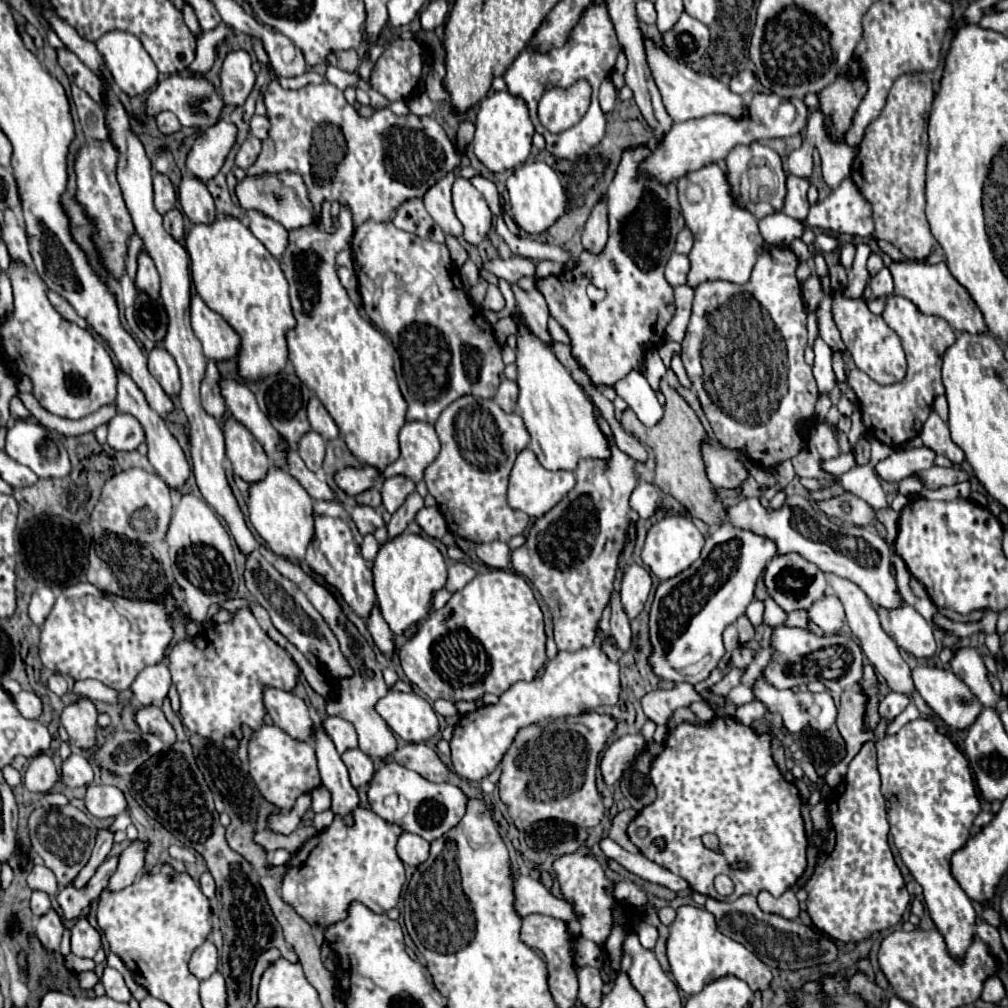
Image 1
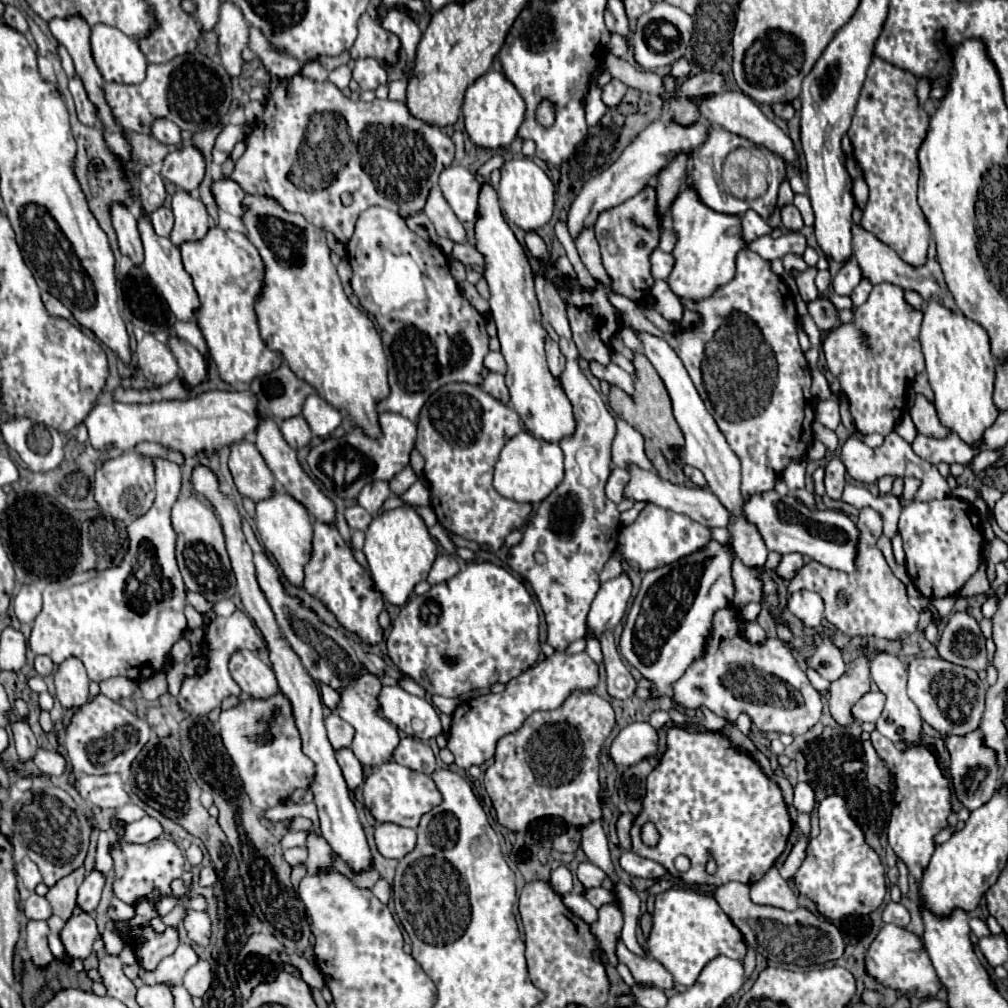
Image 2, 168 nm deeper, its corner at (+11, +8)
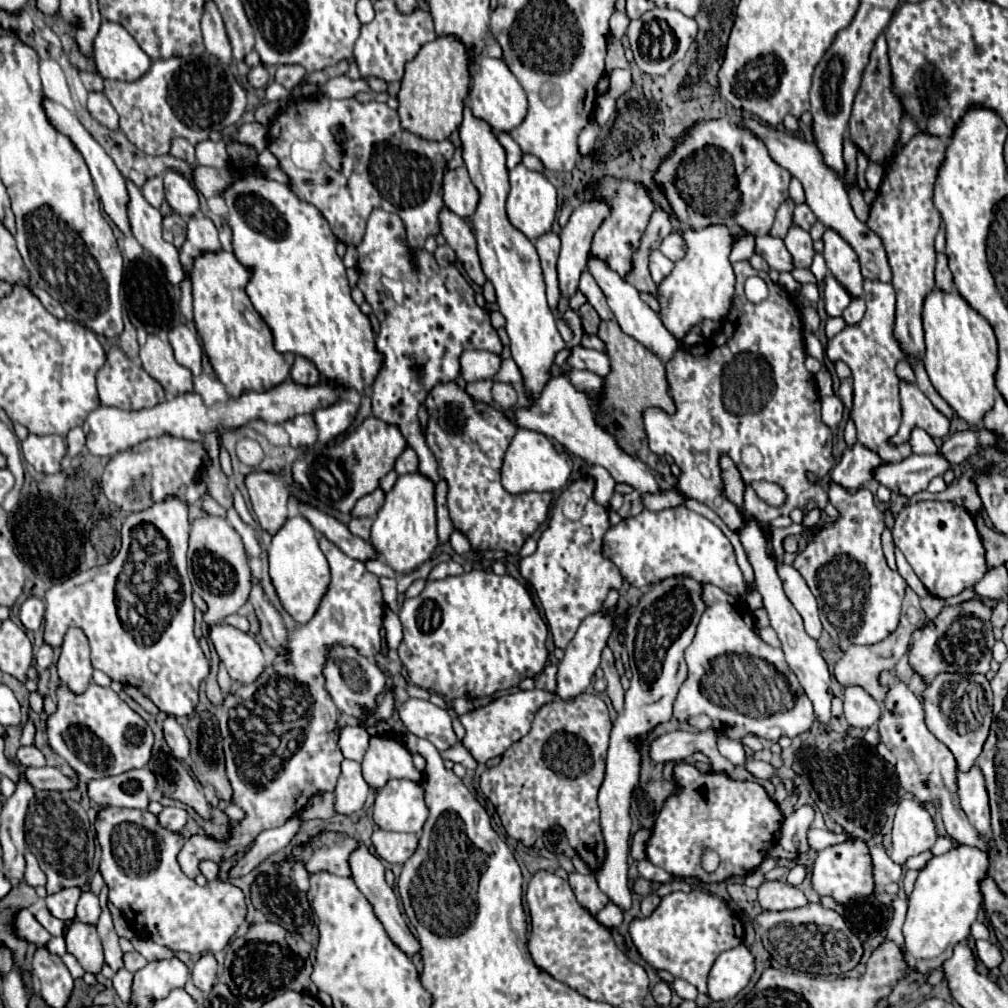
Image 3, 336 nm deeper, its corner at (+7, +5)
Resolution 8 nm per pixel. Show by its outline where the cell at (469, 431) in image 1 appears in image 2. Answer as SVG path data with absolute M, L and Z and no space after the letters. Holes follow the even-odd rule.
M449 382L435 390L419 414L417 450L425 458L425 476L431 484L431 508L439 524L457 536L499 550L505 536L523 528L533 506L503 498L493 488L493 468L501 448L523 430L519 414L485 394L481 386Z

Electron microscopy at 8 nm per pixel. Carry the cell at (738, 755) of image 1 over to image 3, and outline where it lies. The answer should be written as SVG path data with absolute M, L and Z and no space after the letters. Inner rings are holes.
M687 761L675 763L673 777L679 789L675 795L669 795L665 799L645 847L647 859L653 865L665 869L673 877L681 877L681 879L695 877L703 883L719 883L729 877L749 875L753 869L757 869L763 863L769 849L779 843L783 813L779 805L767 795L767 791L757 781L737 781L727 773L701 773L695 765ZM707 849L715 851L721 857L721 865L715 873L705 873L701 867L701 857Z

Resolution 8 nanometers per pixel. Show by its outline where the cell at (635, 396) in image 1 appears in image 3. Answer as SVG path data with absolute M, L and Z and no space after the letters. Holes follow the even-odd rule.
M575 347L573 355L569 357L569 365L575 369L585 369L585 371L593 371L601 377L607 377L611 373L611 365L605 353L593 351L593 349L585 349L585 347Z

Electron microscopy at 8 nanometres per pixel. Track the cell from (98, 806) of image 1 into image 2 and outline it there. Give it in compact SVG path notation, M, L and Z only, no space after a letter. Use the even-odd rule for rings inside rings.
M119 774L105 776L79 776L77 790L83 800L99 808L119 808L129 802L129 794L123 788L123 780Z

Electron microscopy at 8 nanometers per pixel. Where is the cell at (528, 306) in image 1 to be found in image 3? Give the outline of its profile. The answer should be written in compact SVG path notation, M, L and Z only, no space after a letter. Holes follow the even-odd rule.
M555 375L549 379L549 383L545 385L541 397L537 399L537 403L533 403L531 407L527 409L521 409L517 411L515 415L511 411L507 411L509 417L519 425L519 427L525 427L525 429L533 429L533 431L539 431L539 433L545 433L547 437L553 437L555 441L559 441L565 449L569 449L573 455L579 455L583 461L591 463L591 465L601 465L605 467L613 479L617 483L625 483L625 485L631 485L633 491L625 495L625 503L623 507L619 509L619 515L623 519L627 517L635 517L643 511L643 495L645 493L661 493L661 487L659 483L653 479L651 471L645 467L645 463L629 453L625 453L617 441L603 429L595 423L593 419L593 413L589 409L589 399L583 391L579 391L567 375Z

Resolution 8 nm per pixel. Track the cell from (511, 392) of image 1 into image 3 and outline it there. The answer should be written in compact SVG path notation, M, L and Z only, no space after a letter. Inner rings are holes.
M495 381L493 387L491 387L491 395L493 395L493 401L497 407L501 409L511 409L517 401L517 393L513 389L511 383L501 383L501 381Z

